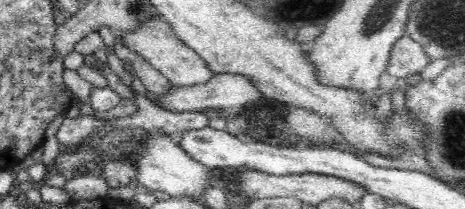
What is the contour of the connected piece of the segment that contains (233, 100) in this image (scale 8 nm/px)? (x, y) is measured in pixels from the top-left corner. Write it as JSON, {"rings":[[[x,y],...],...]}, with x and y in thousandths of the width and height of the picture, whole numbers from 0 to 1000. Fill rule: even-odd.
{"rings":[[[475,344],[454,368],[454,388],[437,397],[437,407],[411,407],[411,416],[385,416],[383,407],[368,407],[363,445],[351,464],[335,464],[325,455],[329,488],[338,507],[372,531],[376,541],[391,531],[434,531],[434,522],[484,522],[510,531],[518,512],[544,498],[546,488],[561,488],[568,469],[561,440],[548,421],[544,383],[535,364],[510,349]]]}

